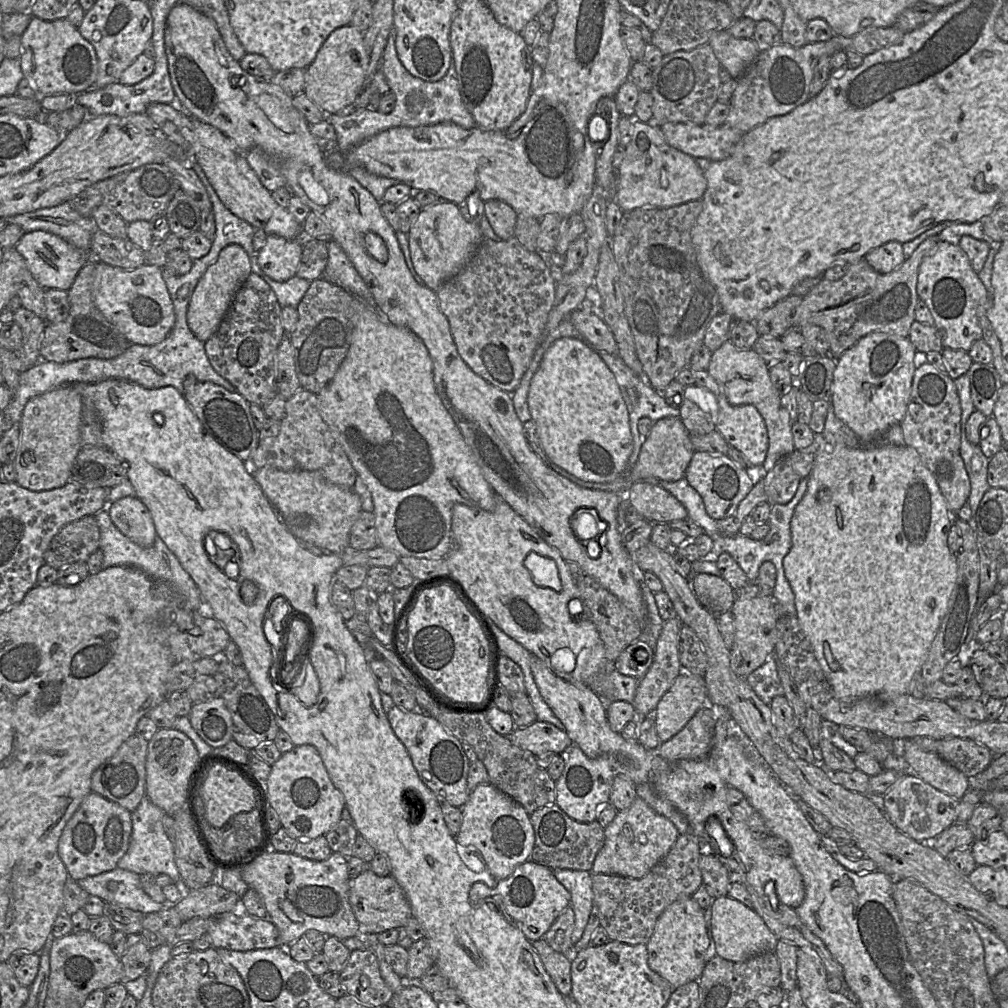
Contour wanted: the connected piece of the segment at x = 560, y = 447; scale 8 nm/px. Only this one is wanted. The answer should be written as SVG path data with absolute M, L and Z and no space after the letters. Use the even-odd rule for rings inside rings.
M563 337L550 345L531 379L527 401L550 461L591 482L611 482L623 471L633 449L628 410L614 374L586 341Z

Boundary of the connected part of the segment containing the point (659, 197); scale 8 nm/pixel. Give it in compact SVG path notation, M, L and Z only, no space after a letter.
M635 115L627 117L632 123L632 138L617 169L617 184L611 199L623 212L641 207L669 208L702 199L707 181L695 158L670 146L658 126L644 123Z

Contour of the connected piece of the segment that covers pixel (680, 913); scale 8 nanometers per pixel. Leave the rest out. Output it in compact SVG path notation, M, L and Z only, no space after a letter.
M682 897L669 905L657 919L648 949L649 968L665 979L674 989L698 980L706 965L705 953L709 947L704 912L691 897Z

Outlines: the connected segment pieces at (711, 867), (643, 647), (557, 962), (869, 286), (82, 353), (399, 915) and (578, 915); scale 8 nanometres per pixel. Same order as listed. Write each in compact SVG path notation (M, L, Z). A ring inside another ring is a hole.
M703 854L699 859L703 884L710 896L718 898L727 896L731 880L728 869L714 854Z
M637 640L627 646L614 662L622 674L642 679L654 659L654 650L645 642Z
M544 939L532 942L532 946L558 991L563 996L571 997L572 982L569 959L564 954L554 951Z
M939 236L925 239L898 268L888 274L876 272L864 258L851 263L846 274L836 281L820 280L806 295L793 314L794 328L804 324L820 327L829 343L829 357L838 360L848 348L852 347L860 338L874 332L881 332L899 337L908 337L912 323L915 321L915 307L919 300L917 295L917 279L923 258L940 241Z
M89 260L68 290L69 314L58 323L47 323L40 344L41 360L64 363L83 358L112 359L124 353L130 341L97 309L92 296L96 262Z
M370 869L350 879L349 900L359 929L367 934L379 934L389 929L403 929L410 918L412 909L405 891L390 874L379 876Z
M555 869L553 870L553 874L558 882L560 882L571 895L571 907L575 916L571 940L575 945L583 935L594 904L591 880L592 872Z

